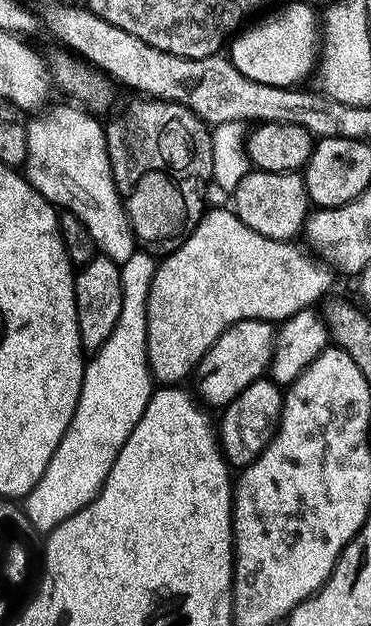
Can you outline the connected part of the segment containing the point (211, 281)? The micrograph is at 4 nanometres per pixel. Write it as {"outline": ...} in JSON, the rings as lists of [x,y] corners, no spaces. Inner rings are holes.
{"outline":[[[207,207],[206,211],[202,213],[200,222],[191,230],[189,236],[182,241],[182,245],[177,248],[177,250],[170,253],[170,255],[161,257],[160,263],[157,265],[154,272],[154,277],[151,280],[151,289],[148,290],[146,318],[146,357],[150,363],[151,377],[162,386],[181,385],[183,383],[182,379],[184,379],[185,376],[187,379],[187,377],[193,373],[199,362],[204,358],[204,354],[213,346],[216,342],[216,338],[220,338],[220,334],[224,334],[224,330],[228,326],[232,326],[241,320],[281,322],[300,310],[317,305],[319,301],[331,291],[329,288],[334,284],[334,276],[336,277],[335,269],[321,259],[315,258],[309,251],[306,251],[307,253],[301,252],[296,245],[297,243],[287,242],[285,240],[273,240],[264,234],[260,234],[256,230],[252,230],[229,207]]]}

